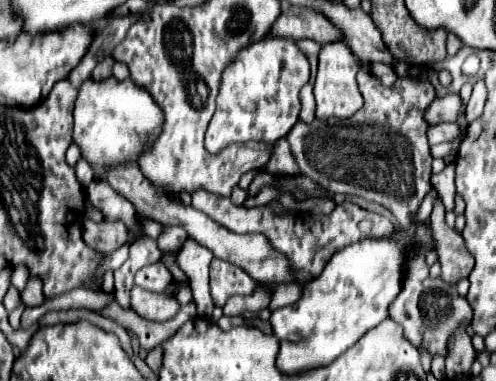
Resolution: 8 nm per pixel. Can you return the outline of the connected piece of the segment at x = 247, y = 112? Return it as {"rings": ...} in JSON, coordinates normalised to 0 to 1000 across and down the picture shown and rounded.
{"rings":[[[532,97],[500,123],[488,123],[472,160],[448,186],[435,291],[415,344],[415,396],[440,407],[468,375],[532,370],[548,381],[560,365],[573,365],[601,318],[601,244],[621,218],[621,202],[621,155],[601,118],[589,113],[589,102]]]}

